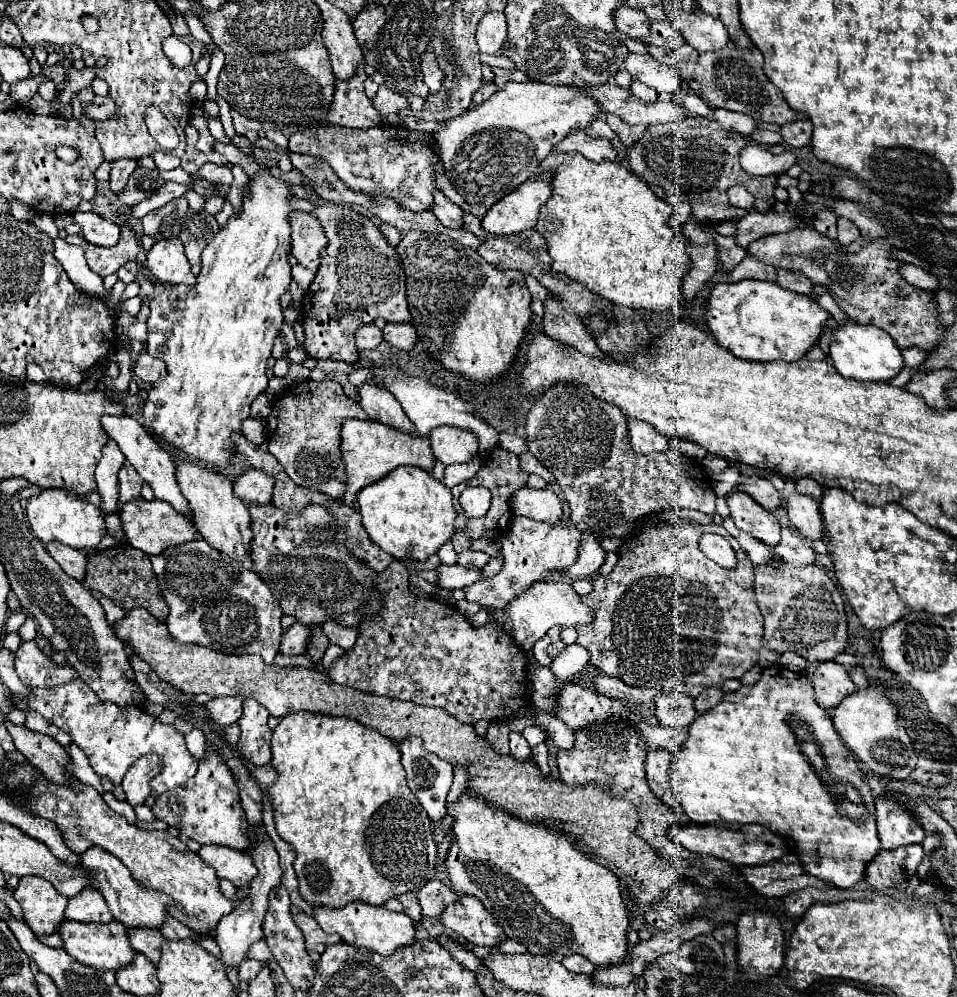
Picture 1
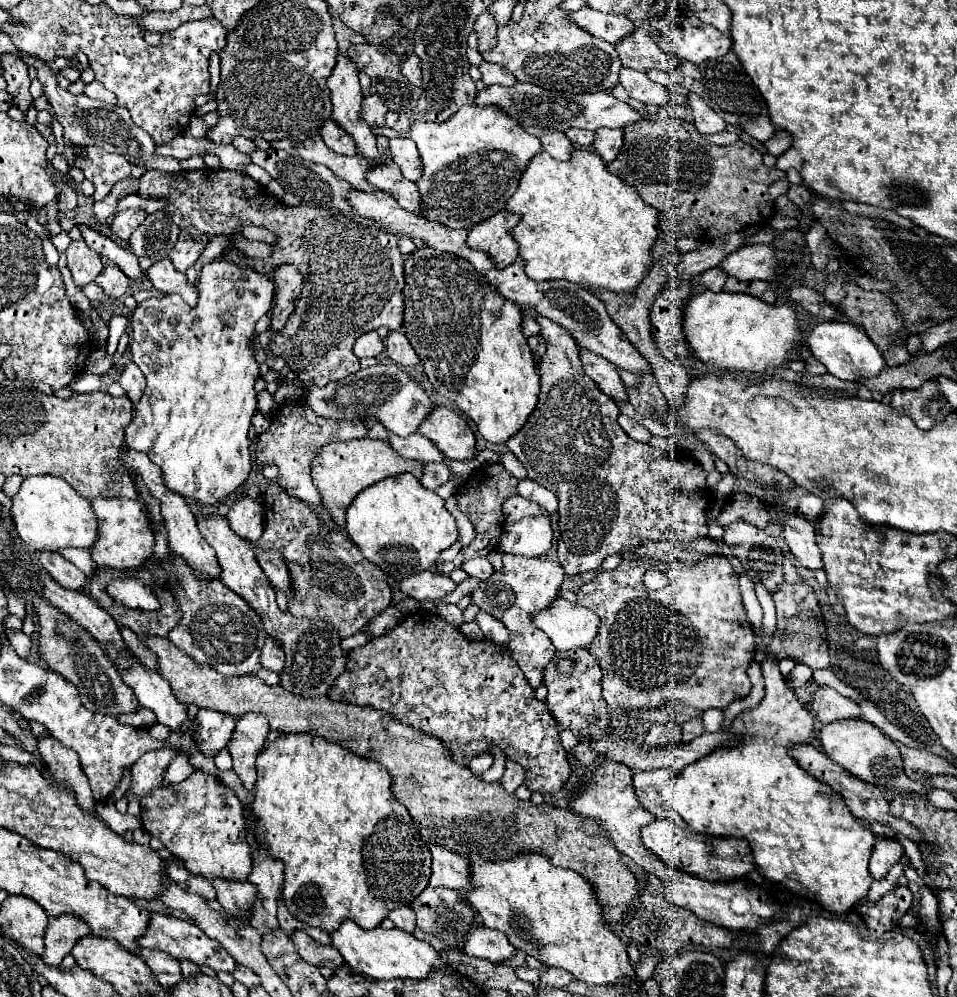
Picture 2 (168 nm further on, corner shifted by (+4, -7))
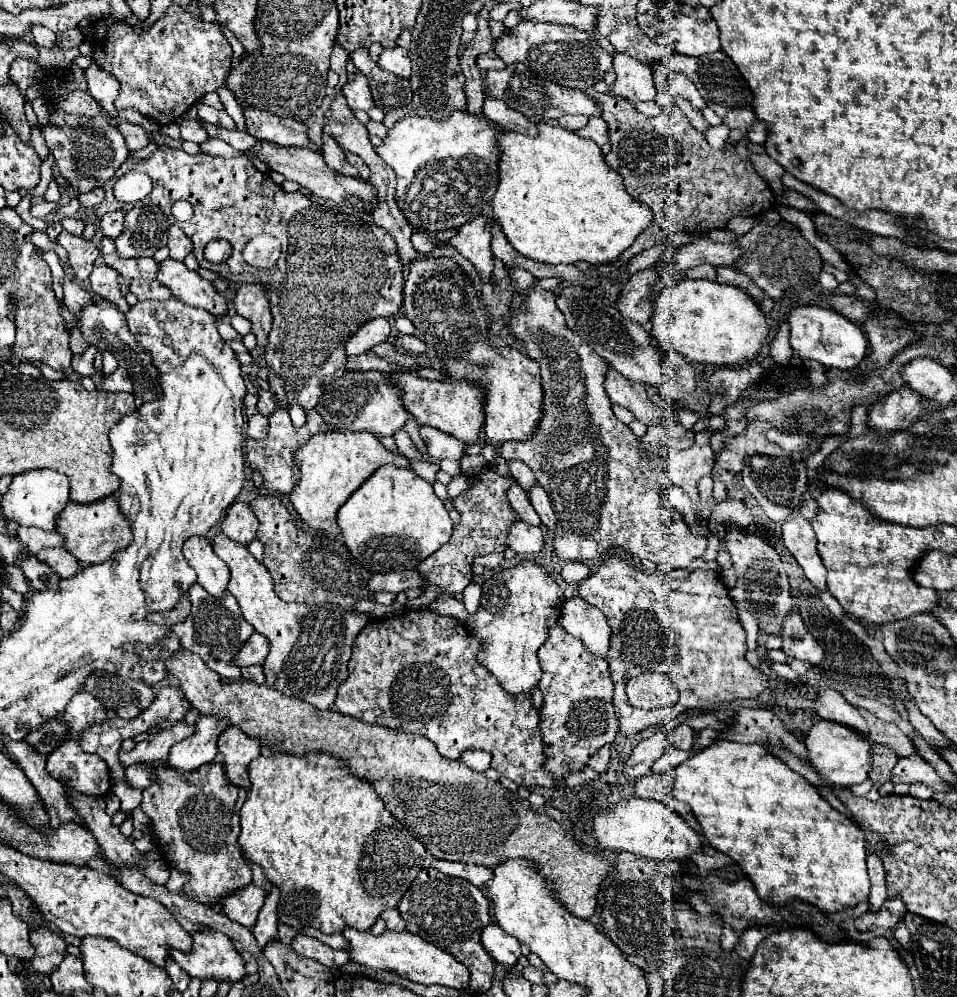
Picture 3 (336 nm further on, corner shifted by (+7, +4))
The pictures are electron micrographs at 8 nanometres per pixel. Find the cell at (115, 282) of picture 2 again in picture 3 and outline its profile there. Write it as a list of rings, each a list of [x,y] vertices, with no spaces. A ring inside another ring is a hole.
[[[97,263],[91,271],[89,283],[91,283],[93,293],[97,293],[99,297],[103,297],[109,303],[115,303],[123,313],[129,309],[125,297],[119,291],[119,273],[115,273],[113,267],[109,267],[105,263]]]

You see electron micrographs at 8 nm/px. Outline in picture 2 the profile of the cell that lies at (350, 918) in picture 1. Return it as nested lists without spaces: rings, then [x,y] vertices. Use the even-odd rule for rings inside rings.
[[[344,920],[344,924],[340,924],[336,932],[332,932],[332,946],[340,950],[340,954],[344,956],[346,964],[352,970],[362,972],[376,980],[392,980],[392,978],[426,980],[428,974],[436,968],[442,972],[452,972],[452,968],[446,962],[442,962],[436,950],[432,950],[422,940],[416,940],[408,932],[400,932],[398,928],[392,928],[392,930],[374,928],[364,932],[358,924],[352,924],[352,920]]]

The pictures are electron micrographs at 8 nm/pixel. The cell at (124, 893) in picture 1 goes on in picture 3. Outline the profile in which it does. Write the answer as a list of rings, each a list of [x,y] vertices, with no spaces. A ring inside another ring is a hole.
[[[203,927],[201,931],[191,933],[191,939],[193,949],[189,953],[173,949],[173,959],[183,967],[183,971],[199,979],[209,977],[217,981],[243,979],[245,975],[243,959],[227,935]]]

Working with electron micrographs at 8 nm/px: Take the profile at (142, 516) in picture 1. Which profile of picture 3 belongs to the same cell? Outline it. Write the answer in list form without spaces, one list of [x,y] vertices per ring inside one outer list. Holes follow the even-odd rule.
[[[113,495],[103,497],[93,505],[69,503],[59,515],[57,533],[65,537],[65,549],[73,553],[81,565],[97,565],[101,561],[107,561],[107,557],[113,557],[117,549],[125,549],[125,545],[131,541],[129,521],[121,517],[121,509],[117,509],[117,499]]]

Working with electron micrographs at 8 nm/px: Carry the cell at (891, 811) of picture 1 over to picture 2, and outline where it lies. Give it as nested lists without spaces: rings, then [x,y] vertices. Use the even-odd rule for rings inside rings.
[[[876,838],[874,852],[870,858],[870,874],[874,880],[884,880],[890,868],[900,860],[900,852],[904,852],[902,844],[892,838]]]

